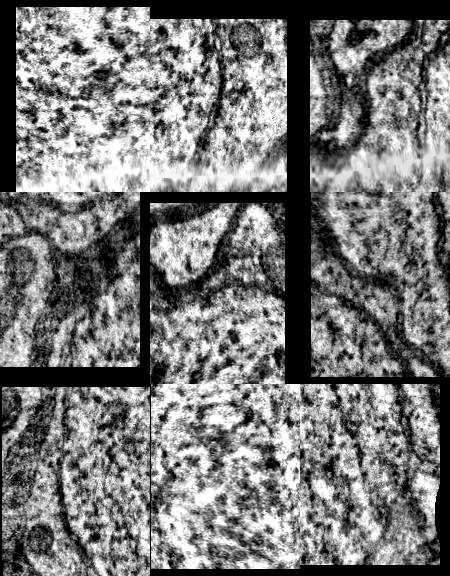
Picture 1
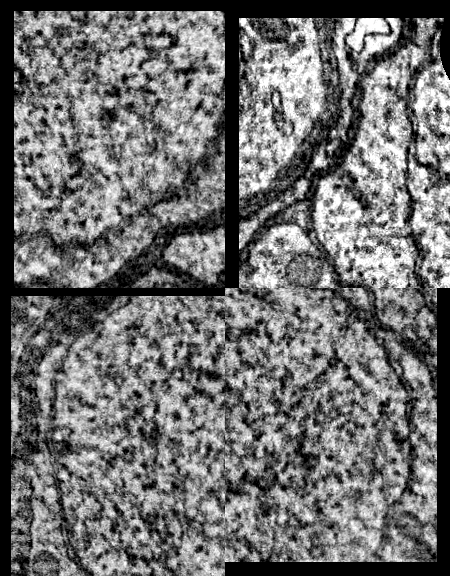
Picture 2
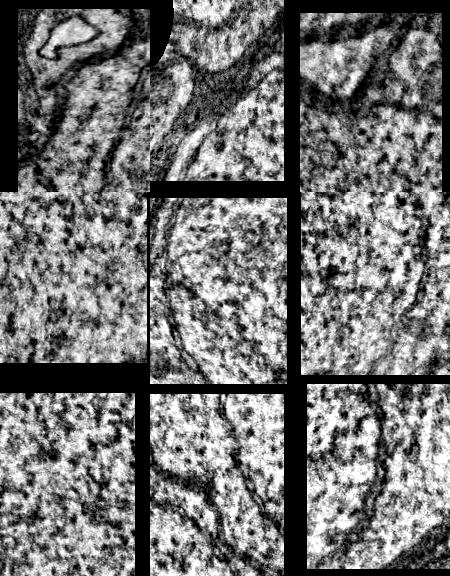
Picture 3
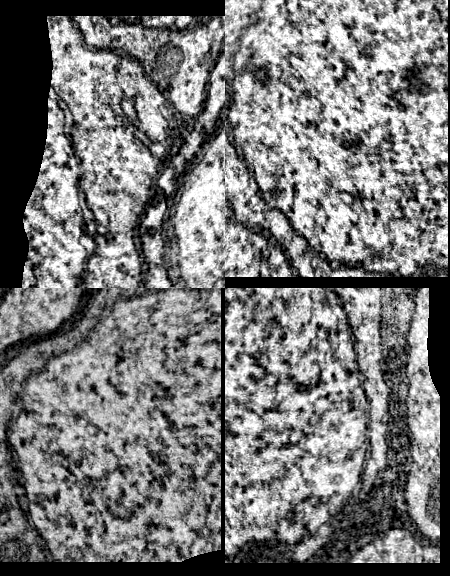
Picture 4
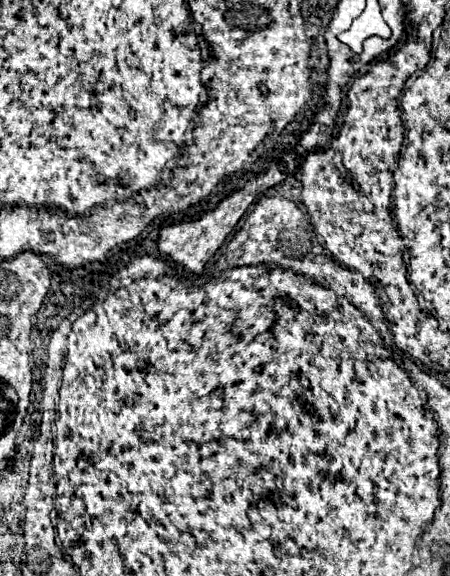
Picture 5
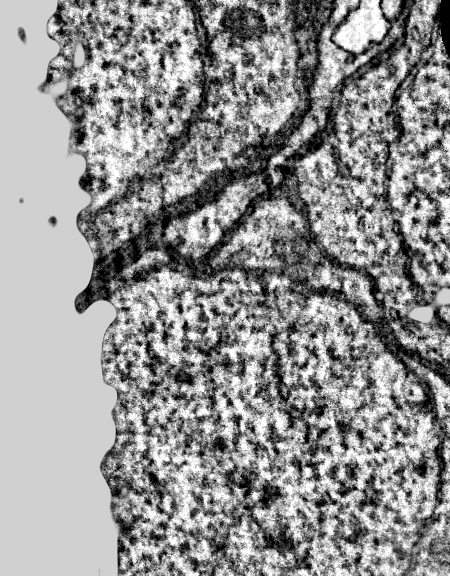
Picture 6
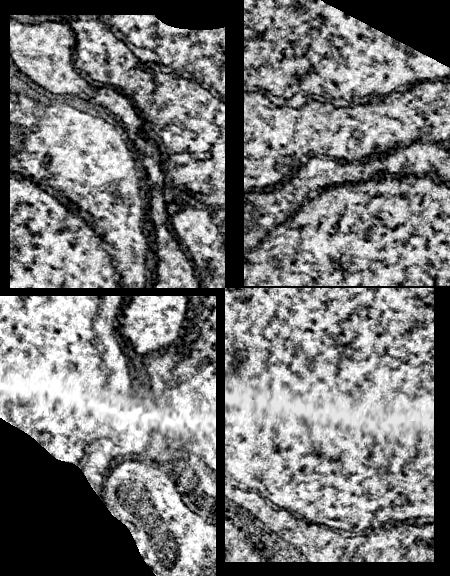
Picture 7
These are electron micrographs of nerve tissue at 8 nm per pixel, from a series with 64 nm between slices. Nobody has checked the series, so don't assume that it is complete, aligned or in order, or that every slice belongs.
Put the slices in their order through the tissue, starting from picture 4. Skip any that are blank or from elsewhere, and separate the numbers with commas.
4, 7, 1, 3, 2, 5, 6

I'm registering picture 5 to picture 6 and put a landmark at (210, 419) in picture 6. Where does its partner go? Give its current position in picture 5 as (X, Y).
(202, 417)

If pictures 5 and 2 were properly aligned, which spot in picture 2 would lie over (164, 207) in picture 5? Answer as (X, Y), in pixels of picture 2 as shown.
(171, 217)

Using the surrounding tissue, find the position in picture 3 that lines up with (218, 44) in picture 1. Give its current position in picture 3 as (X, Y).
(378, 391)

